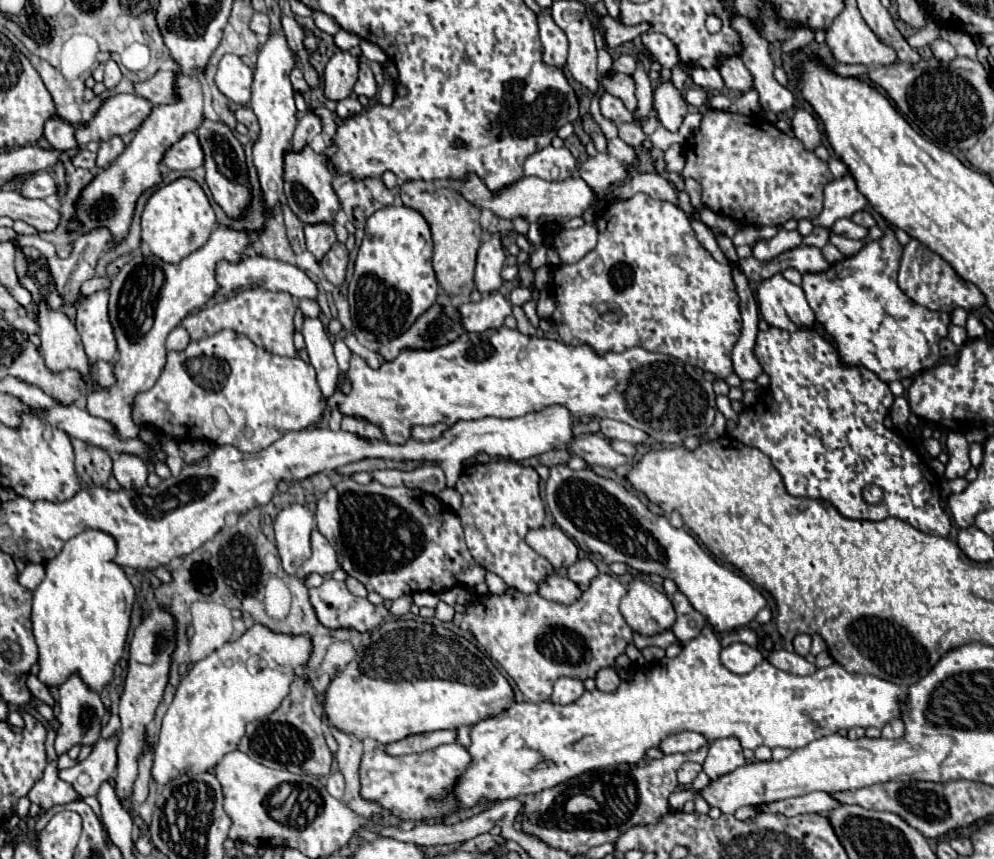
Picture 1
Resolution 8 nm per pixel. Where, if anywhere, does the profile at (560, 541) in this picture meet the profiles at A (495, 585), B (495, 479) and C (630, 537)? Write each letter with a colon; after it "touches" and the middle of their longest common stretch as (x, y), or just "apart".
A: apart
B: touches (534, 549)
C: touches (567, 535)

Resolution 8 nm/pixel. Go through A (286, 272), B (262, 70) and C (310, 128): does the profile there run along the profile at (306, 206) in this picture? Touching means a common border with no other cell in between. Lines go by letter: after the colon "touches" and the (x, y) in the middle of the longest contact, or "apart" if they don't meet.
A: apart
B: touches (283, 174)
C: touches (300, 150)

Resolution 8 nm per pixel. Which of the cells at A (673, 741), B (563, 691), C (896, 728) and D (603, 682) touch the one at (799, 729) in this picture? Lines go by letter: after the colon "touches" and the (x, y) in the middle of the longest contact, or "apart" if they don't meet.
A: touches (683, 731)
B: touches (567, 703)
C: touches (891, 721)
D: touches (607, 691)

